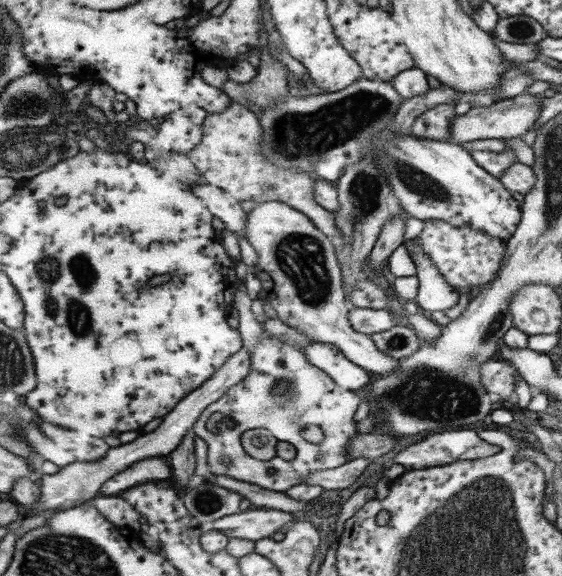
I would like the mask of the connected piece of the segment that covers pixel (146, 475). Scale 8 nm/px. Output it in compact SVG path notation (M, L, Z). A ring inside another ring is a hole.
M164 456L146 458L127 467L123 472L114 475L103 483L100 495L115 496L129 487L144 484L147 481L172 480L173 470L170 470Z

